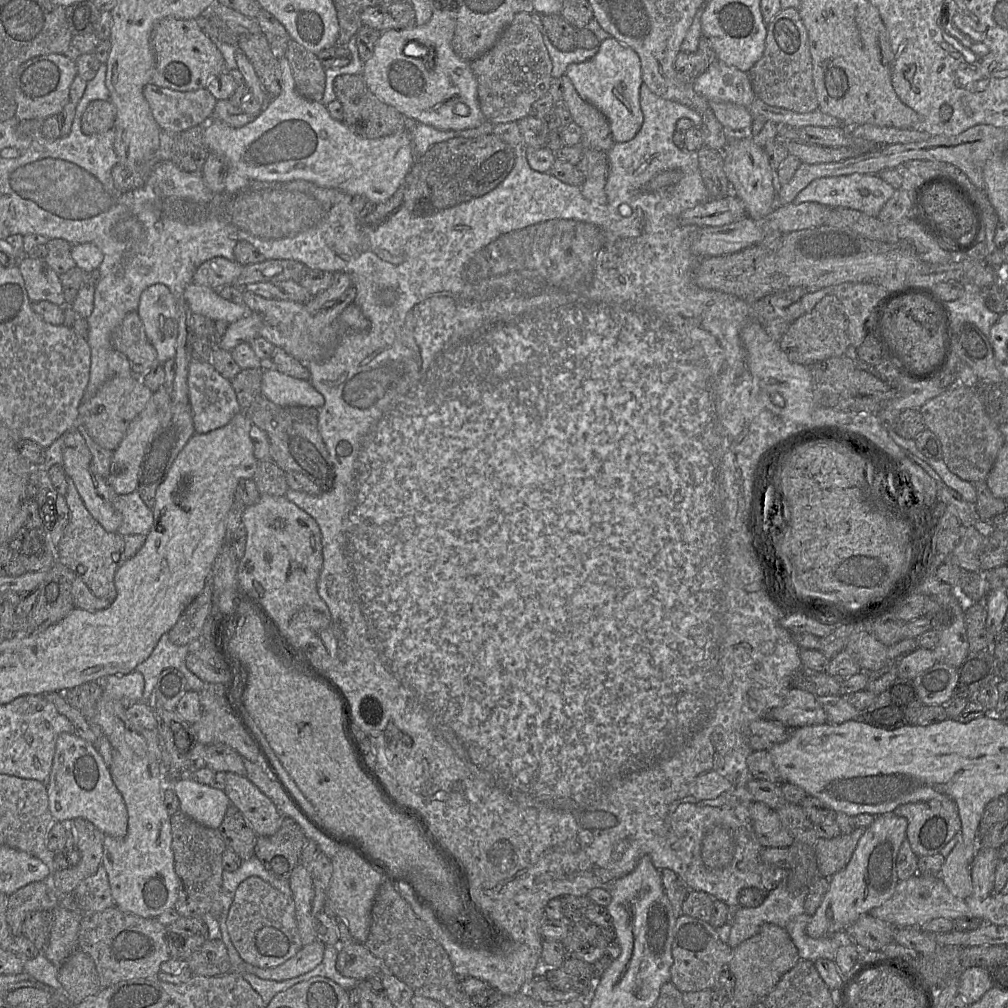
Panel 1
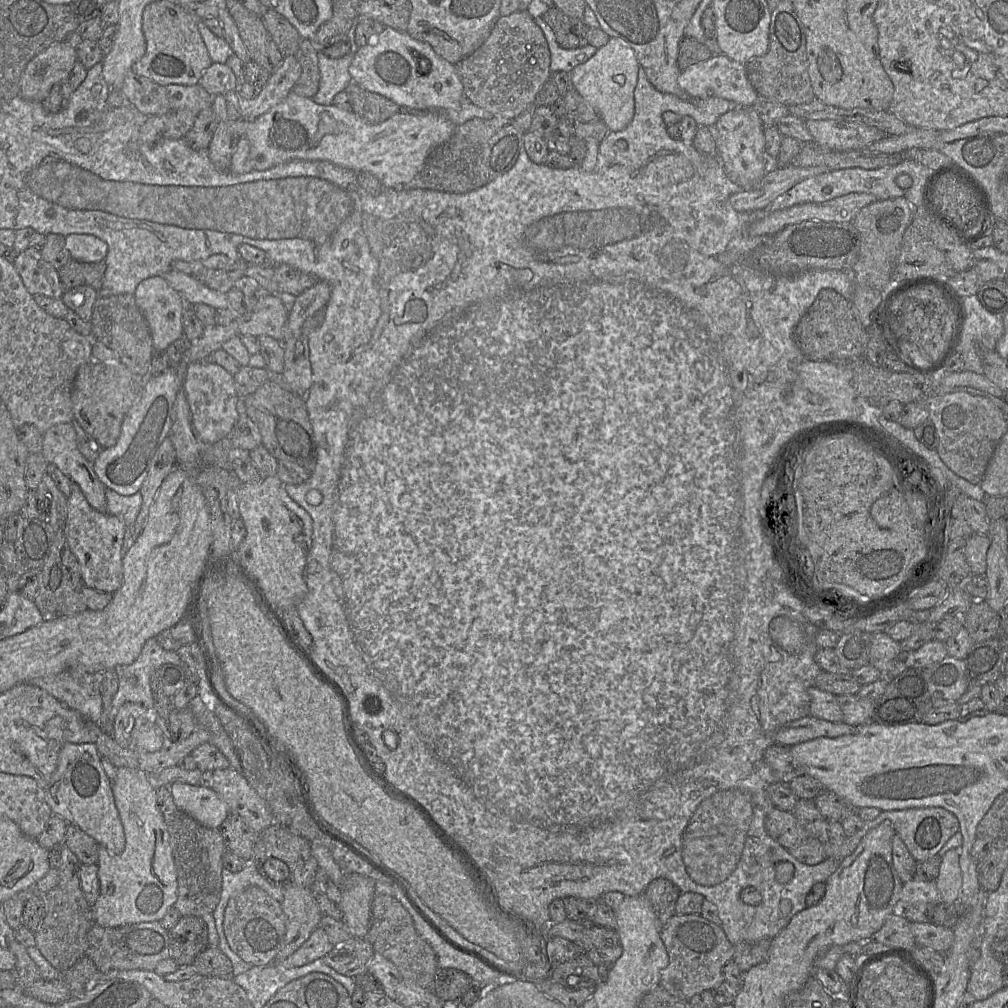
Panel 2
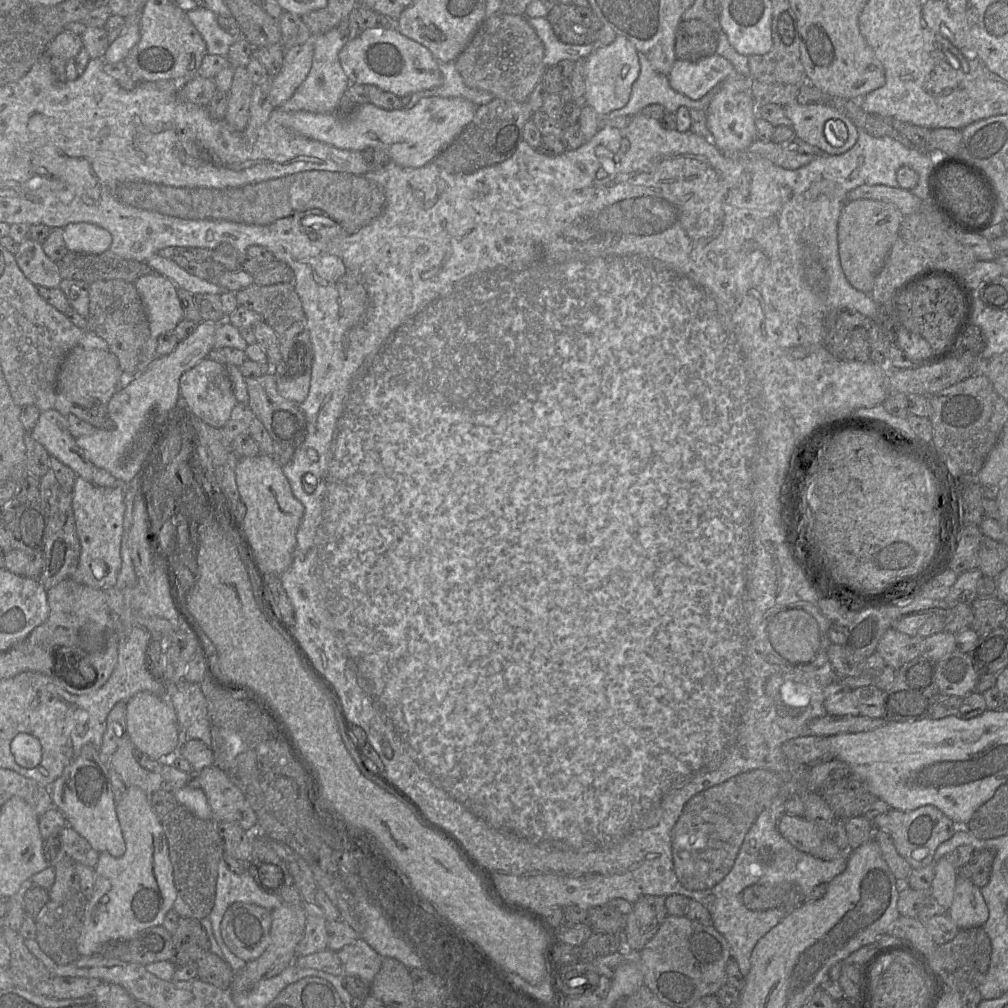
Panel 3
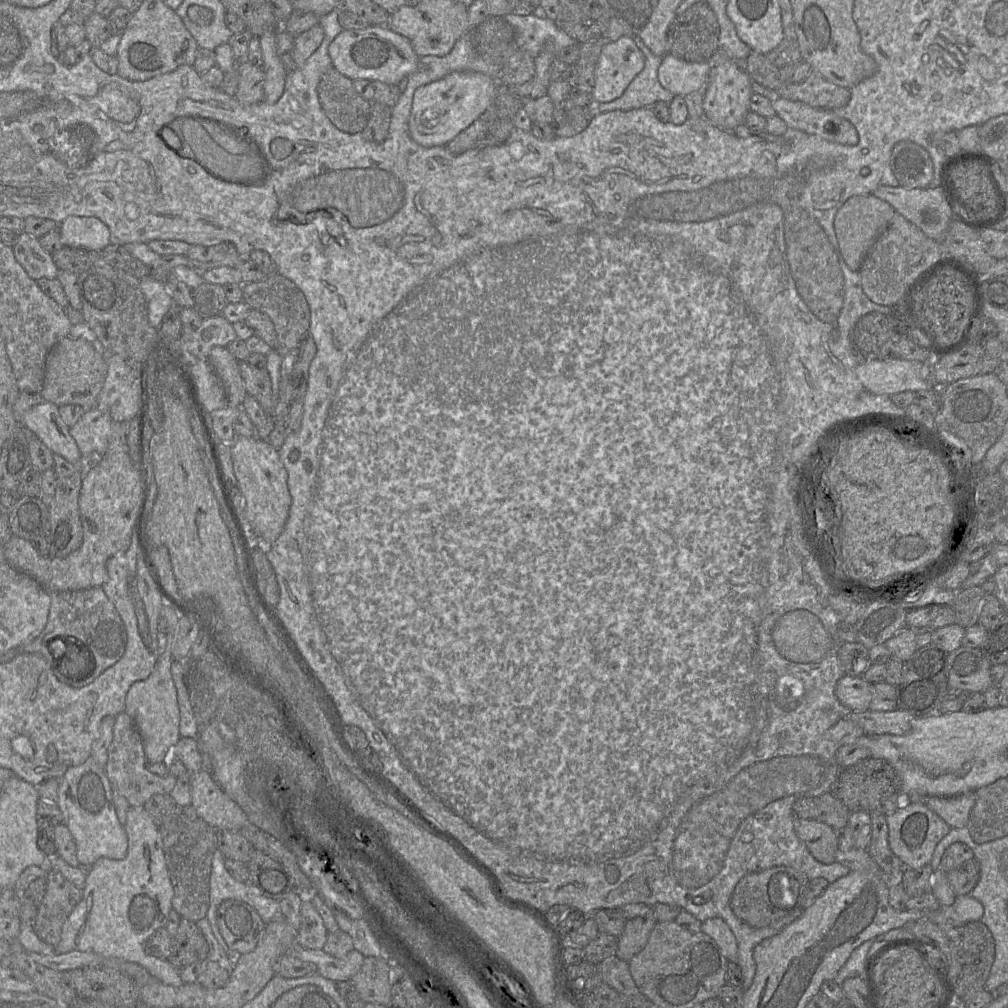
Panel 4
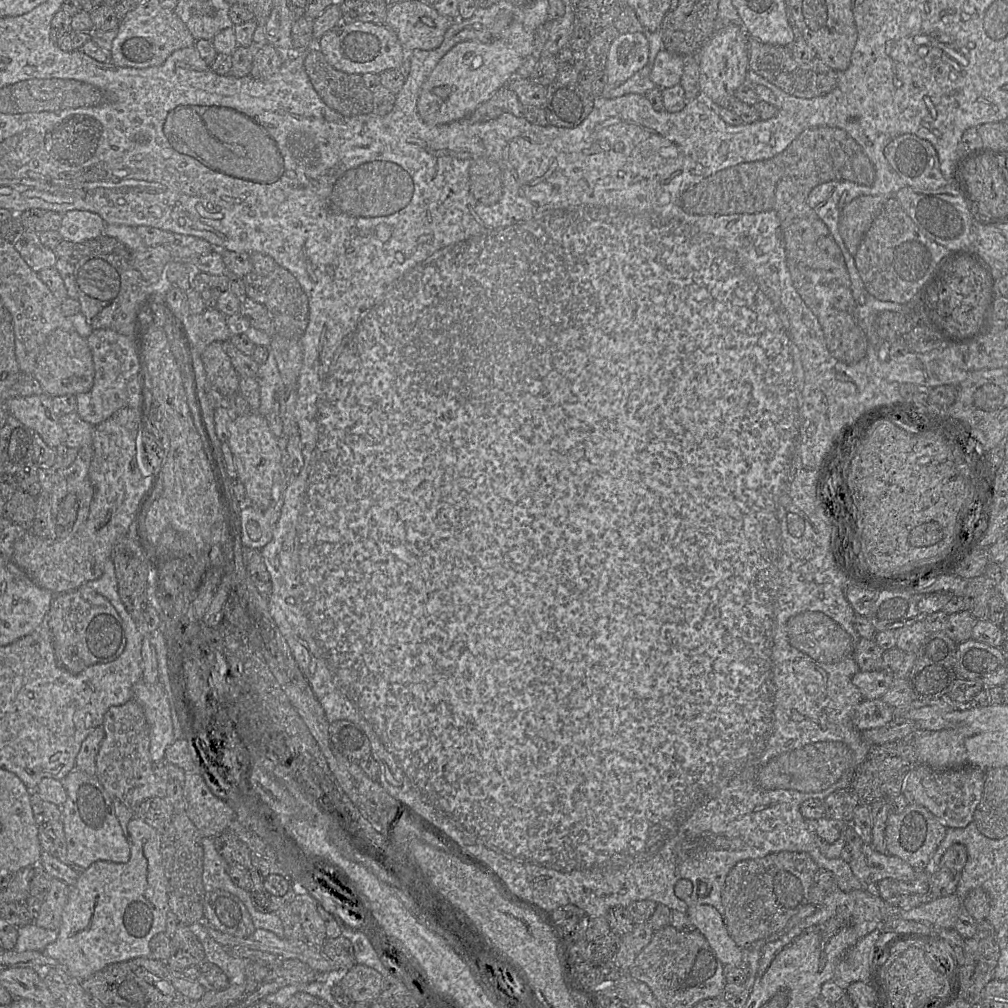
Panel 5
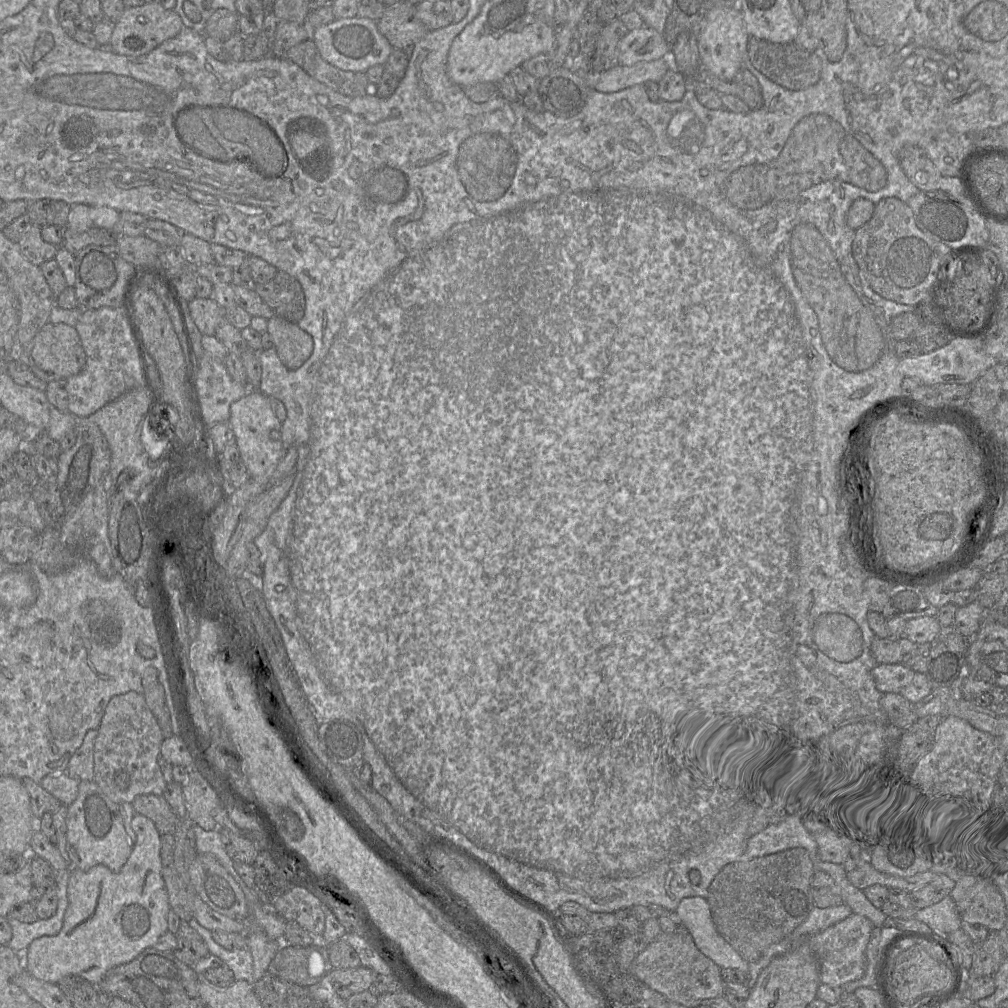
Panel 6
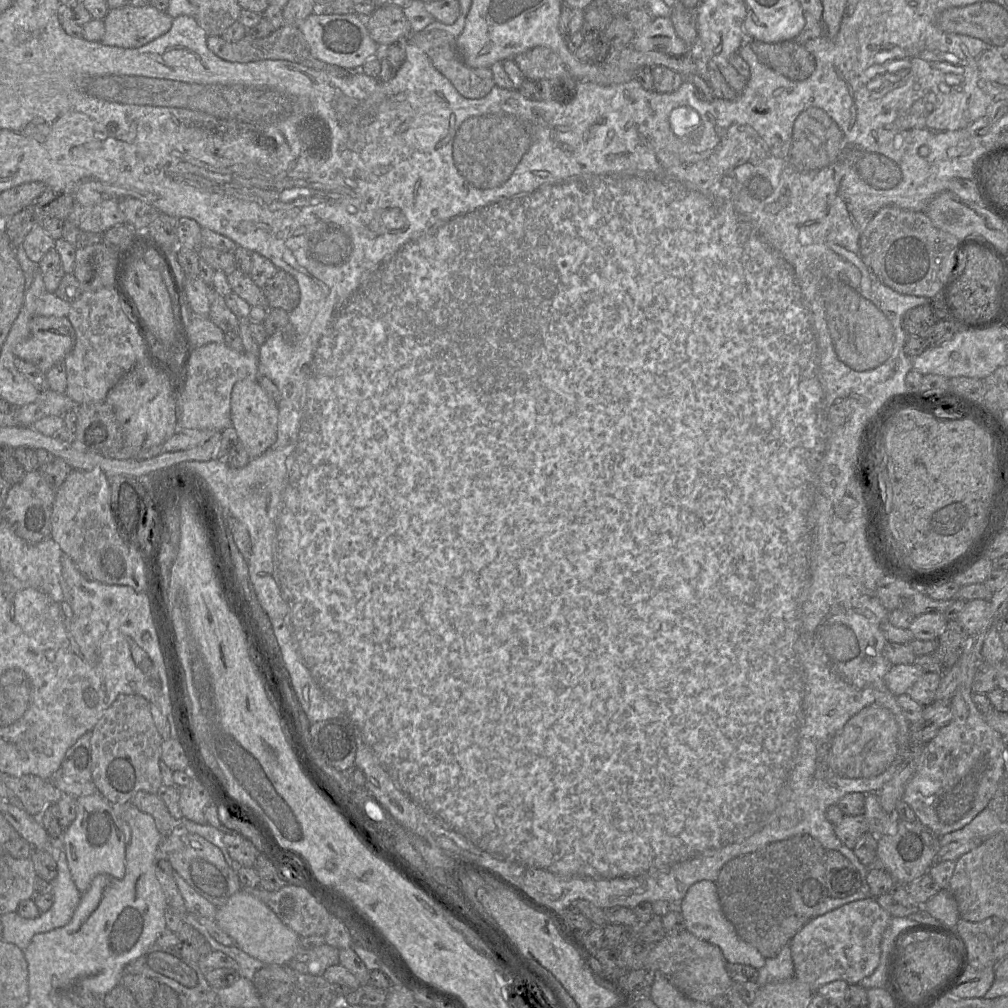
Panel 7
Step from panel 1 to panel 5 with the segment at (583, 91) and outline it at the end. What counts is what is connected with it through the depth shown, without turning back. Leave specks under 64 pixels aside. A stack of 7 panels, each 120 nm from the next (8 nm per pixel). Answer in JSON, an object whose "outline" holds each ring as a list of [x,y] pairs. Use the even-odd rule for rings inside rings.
{"outline":[[[641,32],[620,34],[611,43],[604,69],[605,91],[610,91],[641,70],[649,58],[649,43]]]}

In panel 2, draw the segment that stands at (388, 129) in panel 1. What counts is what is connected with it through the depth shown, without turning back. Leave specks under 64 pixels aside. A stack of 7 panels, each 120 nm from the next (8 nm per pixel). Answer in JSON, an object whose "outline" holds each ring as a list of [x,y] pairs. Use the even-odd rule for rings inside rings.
{"outline":[[[351,81],[344,91],[349,96],[351,110],[367,123],[380,124],[391,116],[401,113],[398,104],[362,88],[354,81]]]}

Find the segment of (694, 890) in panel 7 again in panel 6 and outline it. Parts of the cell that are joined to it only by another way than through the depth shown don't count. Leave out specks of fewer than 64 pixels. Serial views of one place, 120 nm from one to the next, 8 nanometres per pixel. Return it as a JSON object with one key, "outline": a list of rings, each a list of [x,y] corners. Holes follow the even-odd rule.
{"outline":[[[688,896],[682,899],[675,911],[705,956],[721,969],[748,971],[749,962],[718,933],[707,896]]]}

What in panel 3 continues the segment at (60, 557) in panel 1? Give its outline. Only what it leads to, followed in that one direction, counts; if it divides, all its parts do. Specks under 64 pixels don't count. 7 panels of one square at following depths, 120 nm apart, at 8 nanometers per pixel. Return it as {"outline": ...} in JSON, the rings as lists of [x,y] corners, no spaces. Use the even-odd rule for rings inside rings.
{"outline":[[[77,477],[72,507],[81,549],[78,566],[68,579],[96,589],[114,587],[122,564],[121,541],[125,513],[123,485],[99,487]]]}

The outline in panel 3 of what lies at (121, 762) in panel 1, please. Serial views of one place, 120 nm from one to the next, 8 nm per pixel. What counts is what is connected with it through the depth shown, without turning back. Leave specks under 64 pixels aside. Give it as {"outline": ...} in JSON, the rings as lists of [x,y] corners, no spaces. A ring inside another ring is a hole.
{"outline":[[[136,786],[127,787],[123,798],[116,804],[116,814],[126,850],[124,855],[119,858],[113,857],[108,852],[99,853],[94,869],[93,894],[87,900],[83,926],[77,939],[77,950],[81,956],[100,954],[102,947],[109,941],[132,939],[147,928],[162,925],[166,913],[173,909],[176,899],[168,842],[161,825],[161,819],[151,807],[150,796]]]}

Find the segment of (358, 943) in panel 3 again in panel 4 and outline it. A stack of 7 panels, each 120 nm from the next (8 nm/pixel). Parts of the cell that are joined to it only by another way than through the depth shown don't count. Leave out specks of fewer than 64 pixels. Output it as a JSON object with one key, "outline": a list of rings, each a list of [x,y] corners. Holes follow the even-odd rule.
{"outline":[[[295,943],[291,953],[316,965],[317,973],[335,982],[350,980],[361,968],[365,957],[353,949],[344,957],[334,957],[323,949],[307,949]]]}

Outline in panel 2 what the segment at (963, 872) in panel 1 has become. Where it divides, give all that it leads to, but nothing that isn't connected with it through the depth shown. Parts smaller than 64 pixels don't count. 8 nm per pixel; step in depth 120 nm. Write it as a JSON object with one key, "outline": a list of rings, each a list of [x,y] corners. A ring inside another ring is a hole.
{"outline":[[[960,848],[948,851],[940,864],[939,875],[935,880],[941,902],[952,905],[960,896],[962,873],[959,864]]]}

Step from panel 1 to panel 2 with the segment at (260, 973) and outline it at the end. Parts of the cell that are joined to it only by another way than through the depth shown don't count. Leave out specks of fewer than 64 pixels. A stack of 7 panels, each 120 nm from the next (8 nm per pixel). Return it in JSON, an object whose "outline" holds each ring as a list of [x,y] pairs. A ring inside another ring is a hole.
{"outline":[[[318,927],[296,952],[279,963],[285,968],[301,967],[317,959],[324,958],[333,948],[334,946],[329,941],[325,931]]]}

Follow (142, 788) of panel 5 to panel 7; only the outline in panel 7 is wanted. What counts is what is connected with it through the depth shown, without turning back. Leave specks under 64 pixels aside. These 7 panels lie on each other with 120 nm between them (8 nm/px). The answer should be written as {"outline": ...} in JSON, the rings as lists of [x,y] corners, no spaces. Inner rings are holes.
{"outline":[[[120,694],[91,731],[92,781],[112,806],[130,803],[131,798],[139,791],[156,794],[162,786],[160,760],[163,739],[155,727],[149,706],[150,703],[140,695]]]}

